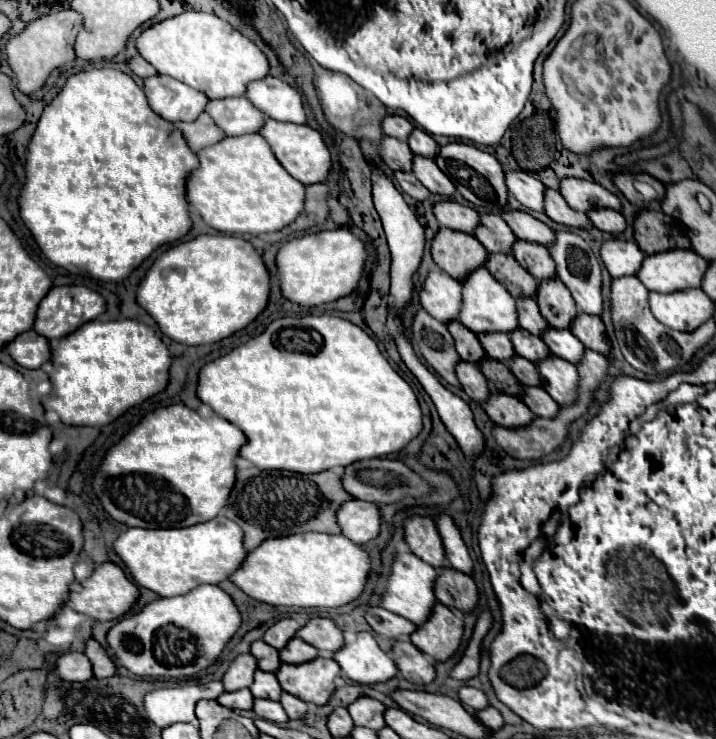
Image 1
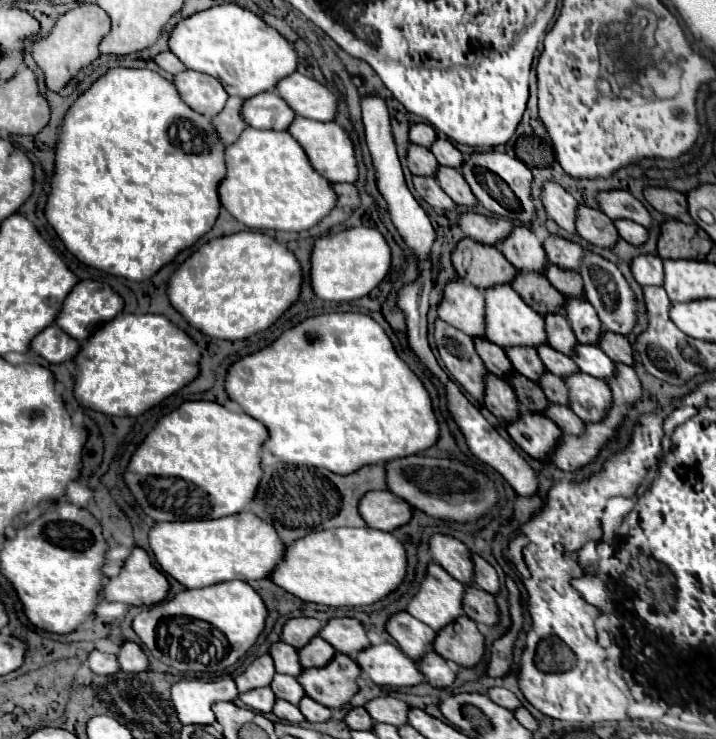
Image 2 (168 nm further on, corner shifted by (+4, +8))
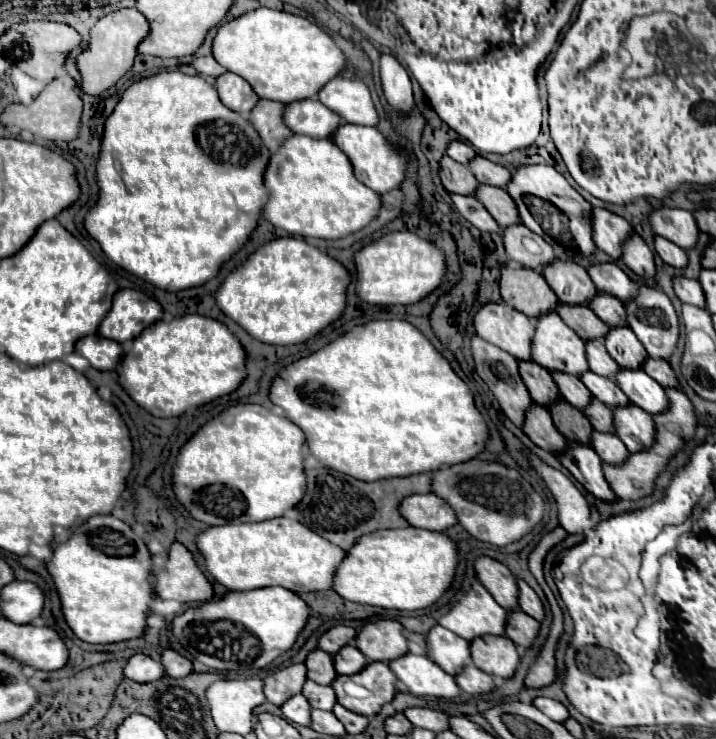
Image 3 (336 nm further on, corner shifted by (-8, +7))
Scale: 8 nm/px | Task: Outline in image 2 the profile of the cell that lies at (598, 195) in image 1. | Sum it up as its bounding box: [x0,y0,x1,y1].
[598,191,652,227]

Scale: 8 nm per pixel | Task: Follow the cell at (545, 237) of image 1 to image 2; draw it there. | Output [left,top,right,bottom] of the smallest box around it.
[544,235,584,271]

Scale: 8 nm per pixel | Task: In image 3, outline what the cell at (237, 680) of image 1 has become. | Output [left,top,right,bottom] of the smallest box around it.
[264,664,306,706]

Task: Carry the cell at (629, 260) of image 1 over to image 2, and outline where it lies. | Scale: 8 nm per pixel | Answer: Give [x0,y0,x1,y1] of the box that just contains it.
[632,255,664,285]

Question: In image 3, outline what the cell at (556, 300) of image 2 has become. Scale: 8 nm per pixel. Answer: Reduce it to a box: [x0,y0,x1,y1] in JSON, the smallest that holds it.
[554,304,608,340]

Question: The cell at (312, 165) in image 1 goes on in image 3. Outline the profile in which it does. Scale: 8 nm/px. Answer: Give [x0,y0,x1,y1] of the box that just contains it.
[330,124,406,194]

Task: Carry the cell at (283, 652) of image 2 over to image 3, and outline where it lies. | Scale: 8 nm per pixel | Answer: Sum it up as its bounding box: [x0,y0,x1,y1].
[304,650,336,684]

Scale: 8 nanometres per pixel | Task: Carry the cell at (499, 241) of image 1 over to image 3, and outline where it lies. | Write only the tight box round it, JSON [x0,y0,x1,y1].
[542,256,596,304]

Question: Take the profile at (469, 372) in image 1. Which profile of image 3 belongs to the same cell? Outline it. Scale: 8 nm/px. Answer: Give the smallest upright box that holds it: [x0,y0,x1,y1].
[522,402,568,454]

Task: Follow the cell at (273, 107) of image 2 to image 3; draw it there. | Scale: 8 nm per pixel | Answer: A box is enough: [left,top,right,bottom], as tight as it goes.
[284,98,342,138]

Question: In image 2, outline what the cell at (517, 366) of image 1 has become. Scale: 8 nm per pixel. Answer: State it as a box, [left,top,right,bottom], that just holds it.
[538,373,568,405]

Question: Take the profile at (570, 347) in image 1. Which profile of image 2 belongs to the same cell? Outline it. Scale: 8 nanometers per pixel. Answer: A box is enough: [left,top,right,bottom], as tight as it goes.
[572,345,616,379]

